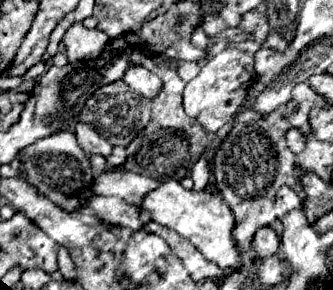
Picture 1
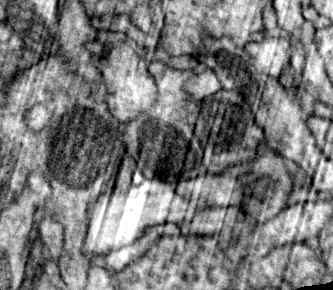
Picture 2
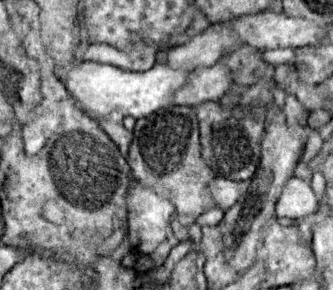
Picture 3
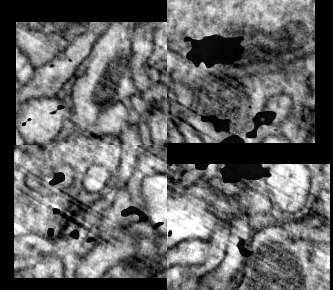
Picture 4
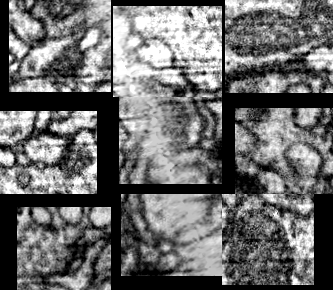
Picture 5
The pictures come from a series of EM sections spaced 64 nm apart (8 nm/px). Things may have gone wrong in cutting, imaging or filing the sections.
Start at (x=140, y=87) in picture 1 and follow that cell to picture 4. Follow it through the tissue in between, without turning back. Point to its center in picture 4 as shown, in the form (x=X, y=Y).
(x=113, y=121)

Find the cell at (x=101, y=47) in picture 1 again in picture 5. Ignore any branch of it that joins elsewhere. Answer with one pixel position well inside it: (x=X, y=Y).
(x=12, y=119)

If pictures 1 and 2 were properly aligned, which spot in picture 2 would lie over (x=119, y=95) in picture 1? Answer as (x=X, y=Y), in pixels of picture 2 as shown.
(x=221, y=104)

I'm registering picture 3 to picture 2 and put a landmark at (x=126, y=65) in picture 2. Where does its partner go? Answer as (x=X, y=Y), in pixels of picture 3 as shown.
(x=153, y=234)

